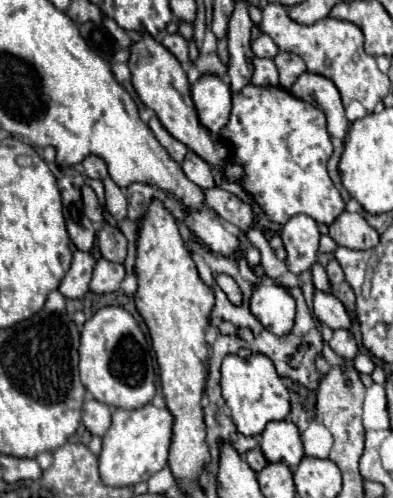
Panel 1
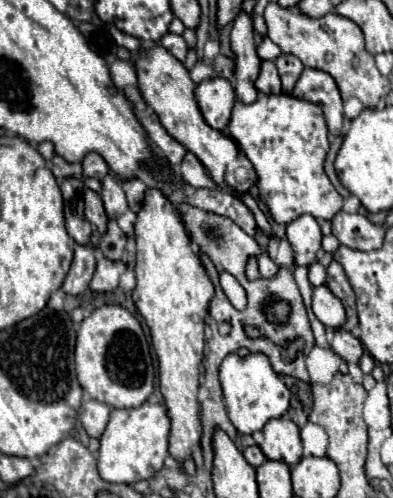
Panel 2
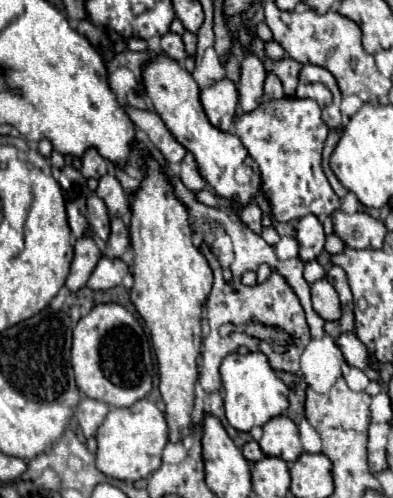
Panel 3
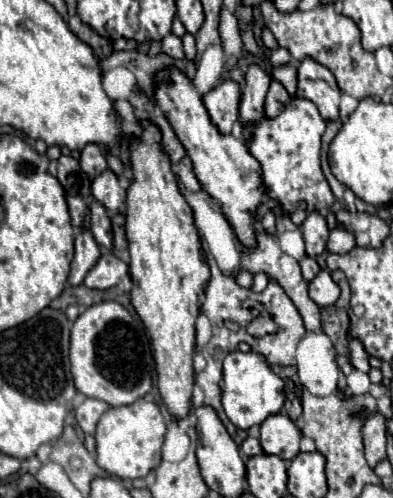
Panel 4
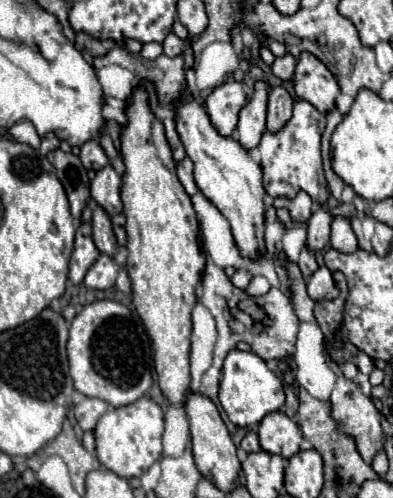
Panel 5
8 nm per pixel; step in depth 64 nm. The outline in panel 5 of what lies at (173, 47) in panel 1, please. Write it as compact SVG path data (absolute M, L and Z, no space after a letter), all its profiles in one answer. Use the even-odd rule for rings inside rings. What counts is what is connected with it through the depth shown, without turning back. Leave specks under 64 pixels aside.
M172 32L166 36L166 40L162 42L162 46L164 46L164 54L170 56L170 58L180 56L182 50L184 50L184 42L176 34L172 34Z

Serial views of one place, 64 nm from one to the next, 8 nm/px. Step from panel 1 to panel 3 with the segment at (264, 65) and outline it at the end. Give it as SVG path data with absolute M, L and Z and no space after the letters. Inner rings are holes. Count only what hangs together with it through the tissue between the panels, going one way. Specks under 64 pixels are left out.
M268 72L268 74L266 74L264 94L266 94L266 96L284 96L282 82L280 82L280 78L278 78L274 72Z

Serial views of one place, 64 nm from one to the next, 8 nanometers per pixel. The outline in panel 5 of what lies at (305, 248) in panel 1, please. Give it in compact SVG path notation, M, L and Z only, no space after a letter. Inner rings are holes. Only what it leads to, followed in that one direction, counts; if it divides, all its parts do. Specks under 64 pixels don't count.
M316 208L314 214L308 220L308 238L306 238L306 248L310 252L318 252L322 250L328 240L330 240L330 224L332 224L332 216L328 214L328 210L324 208Z

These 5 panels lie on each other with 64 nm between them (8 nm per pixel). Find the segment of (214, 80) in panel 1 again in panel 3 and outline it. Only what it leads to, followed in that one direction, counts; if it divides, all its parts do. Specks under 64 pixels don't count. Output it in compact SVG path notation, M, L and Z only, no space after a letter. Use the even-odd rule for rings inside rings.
M222 78L216 84L200 90L200 102L210 124L222 132L230 132L238 108L236 84Z

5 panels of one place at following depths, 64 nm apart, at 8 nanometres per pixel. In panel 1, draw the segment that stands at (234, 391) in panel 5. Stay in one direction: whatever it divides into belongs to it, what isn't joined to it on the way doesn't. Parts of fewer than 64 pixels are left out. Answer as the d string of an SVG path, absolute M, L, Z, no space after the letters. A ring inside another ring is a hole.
M236 354L226 356L222 362L220 382L222 382L222 396L232 414L232 422L244 436L262 434L268 422L284 420L290 412L288 390L282 384L282 378L276 374L272 360L266 358L264 354L252 354L250 358L240 358Z

